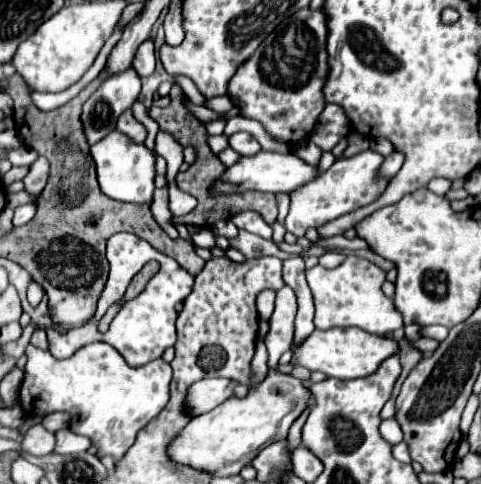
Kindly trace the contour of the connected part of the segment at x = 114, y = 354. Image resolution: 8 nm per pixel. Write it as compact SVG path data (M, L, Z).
M93 342L89 346L83 346L65 360L57 360L49 352L29 346L25 376L19 390L19 404L27 416L47 416L57 410L69 412L73 416L73 432L89 436L97 448L97 456L113 456L115 460L121 460L121 456L135 442L137 432L169 402L169 382L171 366L161 358L141 368L131 368L125 364L123 356L105 342Z

